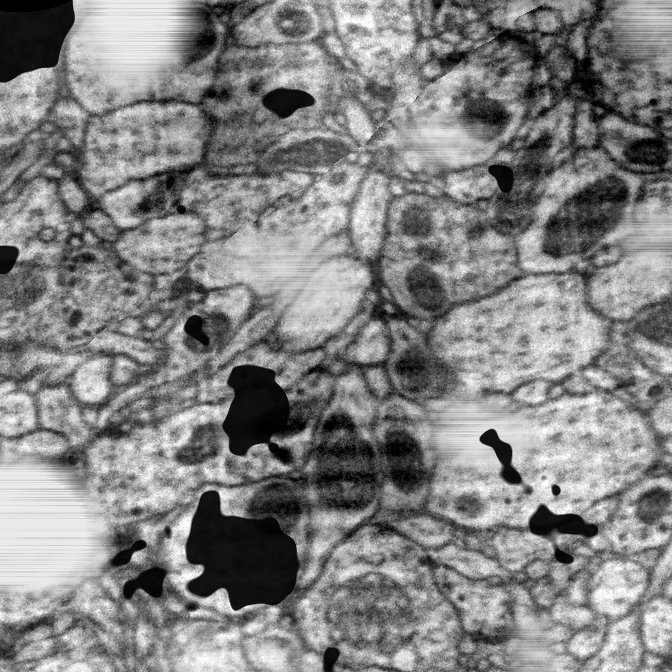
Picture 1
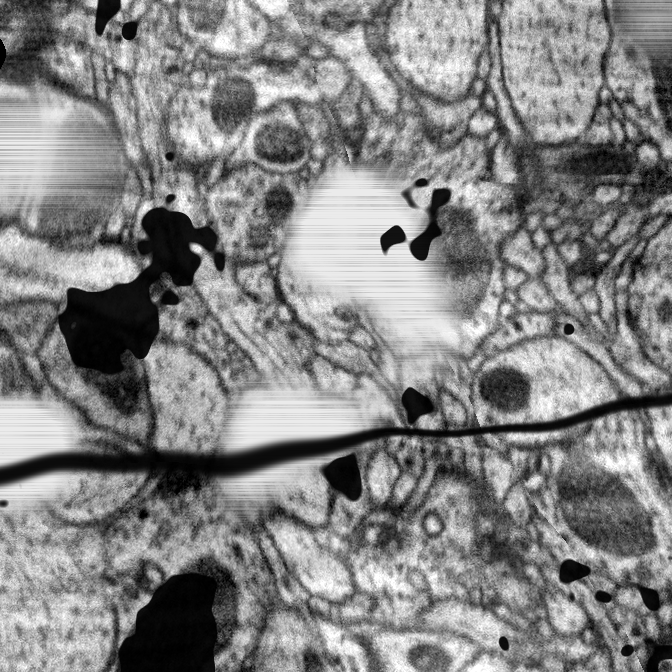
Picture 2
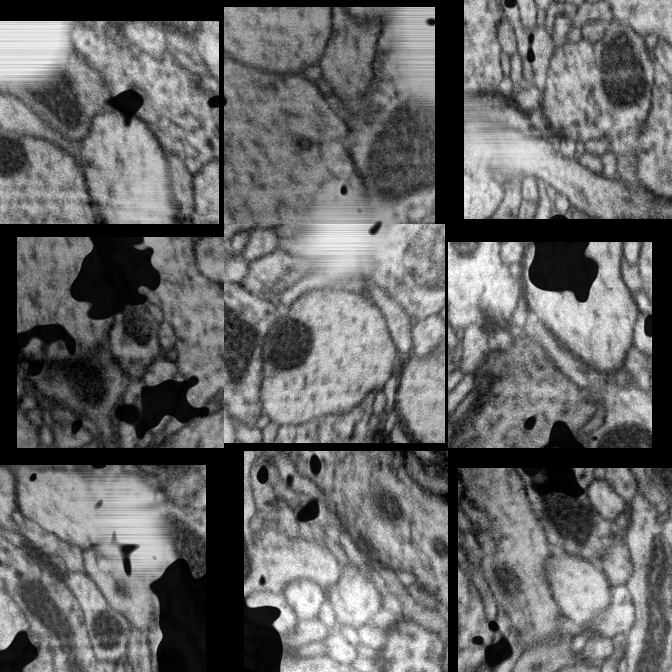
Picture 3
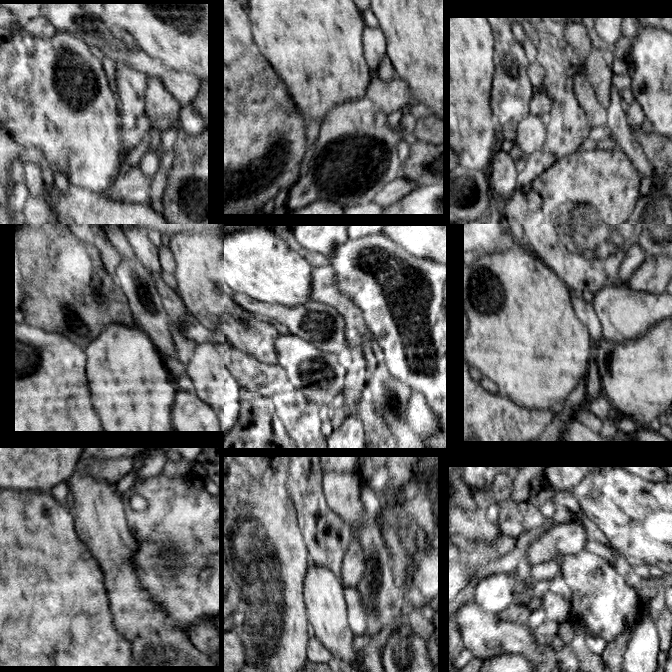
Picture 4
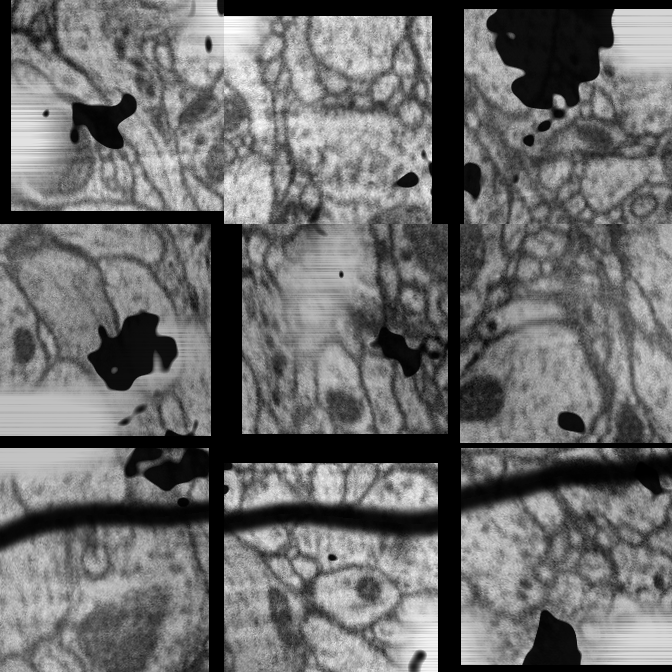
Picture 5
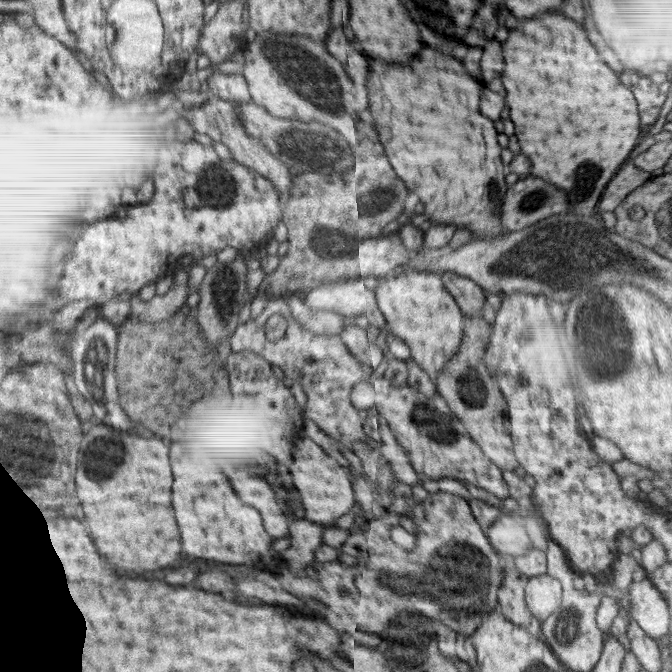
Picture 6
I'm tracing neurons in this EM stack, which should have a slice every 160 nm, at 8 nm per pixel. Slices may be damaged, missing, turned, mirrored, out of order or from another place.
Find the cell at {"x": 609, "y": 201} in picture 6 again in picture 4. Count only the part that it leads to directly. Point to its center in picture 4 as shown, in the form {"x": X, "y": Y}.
{"x": 504, "y": 178}

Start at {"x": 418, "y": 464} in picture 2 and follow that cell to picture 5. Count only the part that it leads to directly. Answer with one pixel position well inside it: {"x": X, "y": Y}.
{"x": 378, "y": 383}

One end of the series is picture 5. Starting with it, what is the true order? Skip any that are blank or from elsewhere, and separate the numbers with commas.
5, 2, 3, 4, 1, 6

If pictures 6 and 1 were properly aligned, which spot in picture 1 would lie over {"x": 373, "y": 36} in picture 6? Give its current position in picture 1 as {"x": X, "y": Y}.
{"x": 592, "y": 287}

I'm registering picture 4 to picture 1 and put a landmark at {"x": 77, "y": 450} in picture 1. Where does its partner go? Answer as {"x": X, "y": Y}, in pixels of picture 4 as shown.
{"x": 416, "y": 530}

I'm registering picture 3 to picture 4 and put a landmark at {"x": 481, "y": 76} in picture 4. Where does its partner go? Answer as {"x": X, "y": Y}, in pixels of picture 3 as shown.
{"x": 108, "y": 333}

